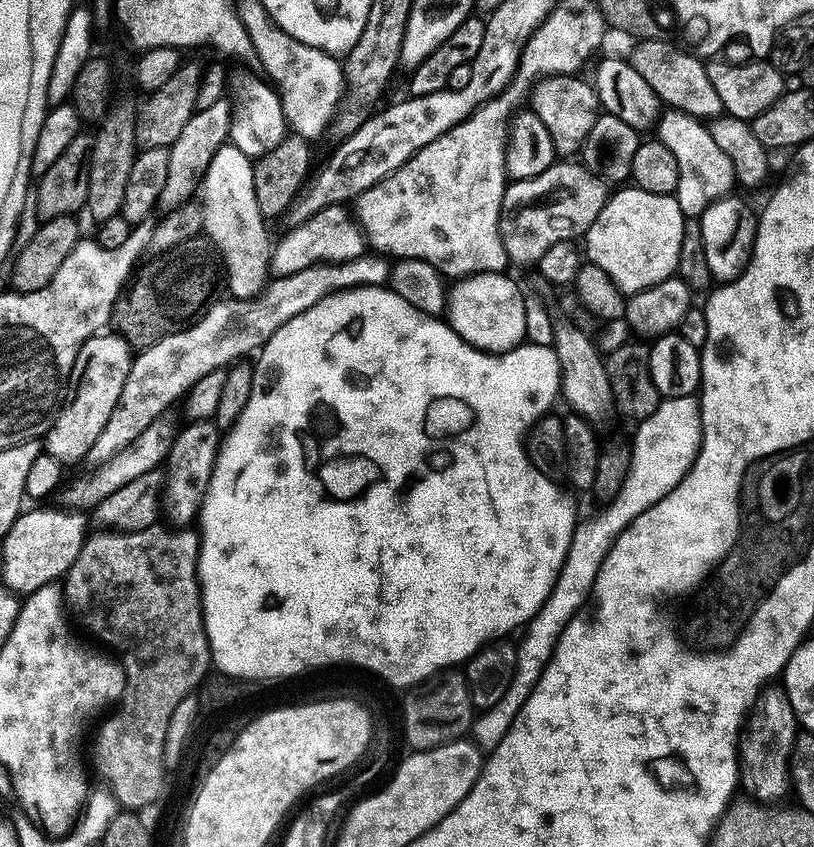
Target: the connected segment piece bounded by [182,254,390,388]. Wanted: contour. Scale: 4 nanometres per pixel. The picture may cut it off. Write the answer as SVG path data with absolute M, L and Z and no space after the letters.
M365 254L358 259L348 260L344 264L319 264L314 267L307 267L306 270L300 270L294 275L275 277L267 283L264 292L250 300L237 300L227 298L218 303L216 301L192 324L189 329L192 331L192 340L186 346L184 354L184 366L190 366L192 372L184 372L182 382L192 388L194 382L205 376L206 373L219 371L225 366L231 365L234 361L249 355L276 333L285 322L290 318L296 317L298 313L314 306L314 303L320 301L331 292L343 291L346 288L363 286L382 286L389 281L389 261L376 254Z

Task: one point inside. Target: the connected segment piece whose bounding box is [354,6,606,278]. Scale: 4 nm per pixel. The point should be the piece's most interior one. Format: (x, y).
(443, 205)

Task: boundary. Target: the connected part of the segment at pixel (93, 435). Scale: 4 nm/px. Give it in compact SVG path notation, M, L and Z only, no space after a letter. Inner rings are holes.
M103 335L91 336L78 350L71 375L71 379L76 380L76 389L73 390L68 405L64 409L61 407L51 417L52 425L49 426L44 440L42 439L43 451L64 466L69 466L75 460L83 461L87 457L106 426L111 412L119 404L122 388L126 385L127 375L131 372L134 354L128 344L121 336Z

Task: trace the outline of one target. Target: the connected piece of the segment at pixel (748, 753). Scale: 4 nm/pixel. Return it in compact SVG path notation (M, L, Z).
M765 687L757 696L750 707L750 711L746 717L746 727L741 731L738 737L738 768L742 773L742 784L748 788L755 799L761 802L776 802L780 795L790 788L788 779L788 755L792 752L792 747L796 741L796 733L798 731L798 721L794 710L790 706L790 698L784 693L783 687L776 688Z

